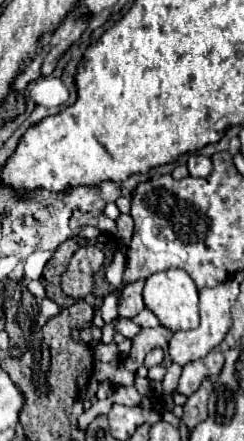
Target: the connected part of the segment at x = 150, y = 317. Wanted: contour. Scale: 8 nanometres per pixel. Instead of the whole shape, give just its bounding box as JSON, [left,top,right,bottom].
[133,307,159,327]

